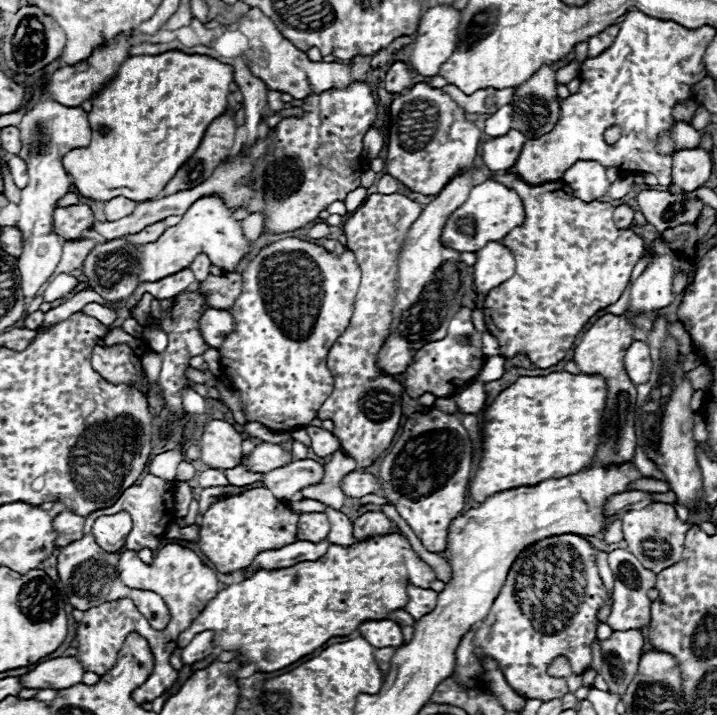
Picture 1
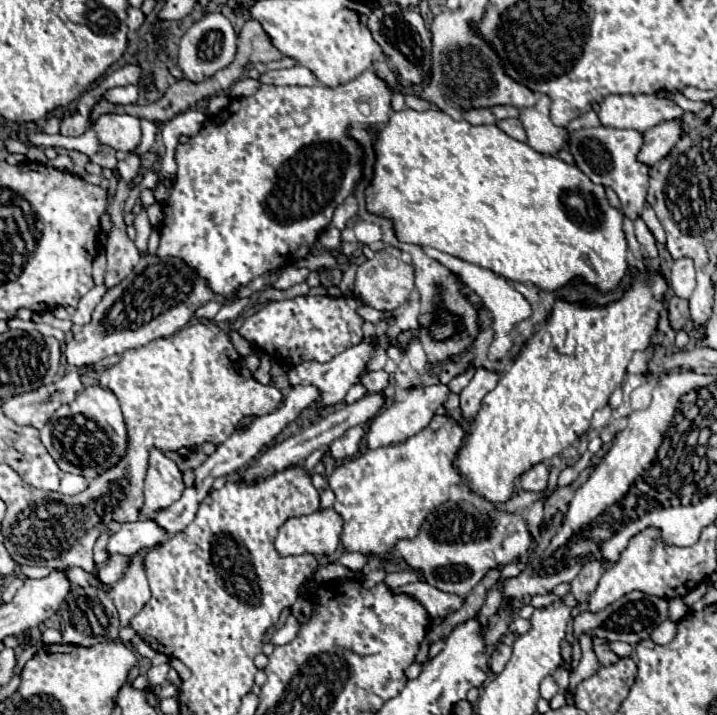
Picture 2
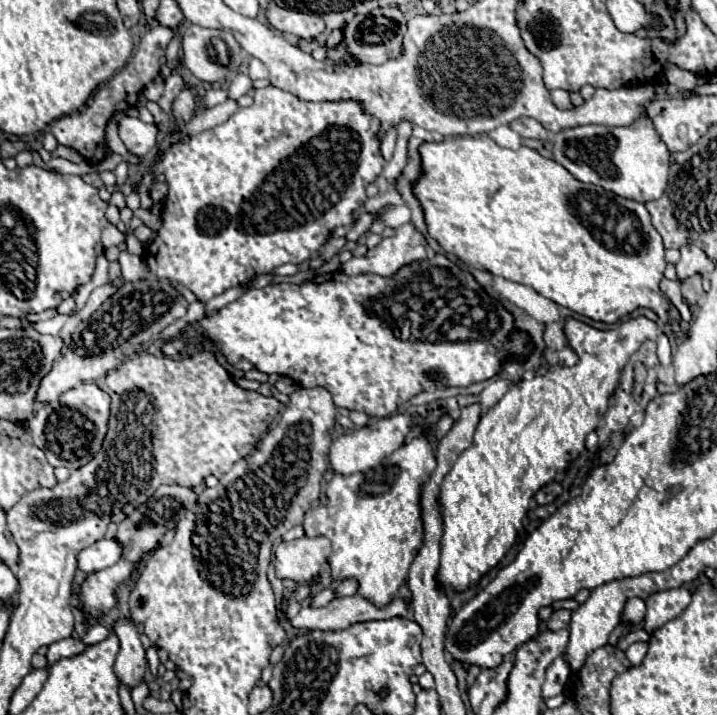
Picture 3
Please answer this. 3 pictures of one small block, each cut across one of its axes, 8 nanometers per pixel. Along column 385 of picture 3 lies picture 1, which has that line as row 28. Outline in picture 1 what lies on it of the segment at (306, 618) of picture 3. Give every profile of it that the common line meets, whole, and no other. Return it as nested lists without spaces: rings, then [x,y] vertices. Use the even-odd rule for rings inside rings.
[[[612,24],[612,26],[608,26],[604,32],[592,36],[592,38],[588,40],[590,56],[598,56],[598,54],[602,54],[604,50],[608,50],[608,48],[612,46],[612,42],[614,42],[618,30],[620,30],[620,24]]]

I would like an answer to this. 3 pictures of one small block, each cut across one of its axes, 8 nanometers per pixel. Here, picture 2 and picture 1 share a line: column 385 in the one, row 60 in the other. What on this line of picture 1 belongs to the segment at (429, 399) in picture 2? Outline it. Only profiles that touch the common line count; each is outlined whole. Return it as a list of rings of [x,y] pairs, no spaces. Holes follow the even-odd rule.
[[[434,6],[420,18],[418,30],[414,32],[412,42],[412,54],[410,54],[410,66],[422,74],[422,76],[436,76],[438,68],[452,56],[458,42],[458,26],[462,22],[462,12],[454,6]]]

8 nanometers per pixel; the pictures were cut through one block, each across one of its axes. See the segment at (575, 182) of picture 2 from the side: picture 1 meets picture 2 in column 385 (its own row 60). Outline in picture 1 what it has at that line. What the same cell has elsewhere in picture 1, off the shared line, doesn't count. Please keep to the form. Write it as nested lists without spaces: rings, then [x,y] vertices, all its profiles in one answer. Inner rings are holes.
[[[176,50],[124,60],[118,68],[116,80],[92,100],[94,108],[88,112],[88,124],[92,130],[90,146],[72,150],[64,156],[64,170],[68,170],[76,192],[94,202],[106,202],[116,196],[126,196],[136,202],[154,200],[174,178],[178,168],[196,152],[208,124],[226,112],[232,72],[232,66],[210,56],[184,54]]]

